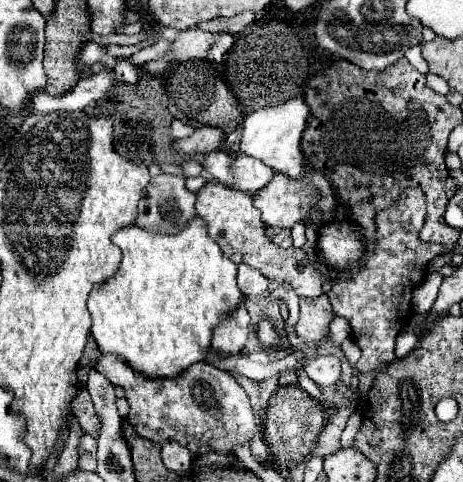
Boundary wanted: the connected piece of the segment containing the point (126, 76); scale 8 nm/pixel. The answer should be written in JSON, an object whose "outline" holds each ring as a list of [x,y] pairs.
{"outline":[[[118,57],[116,67],[114,67],[116,79],[122,81],[122,83],[126,83],[126,85],[138,85],[140,71],[142,71],[142,67],[136,65],[136,63],[132,63],[128,57]]]}

